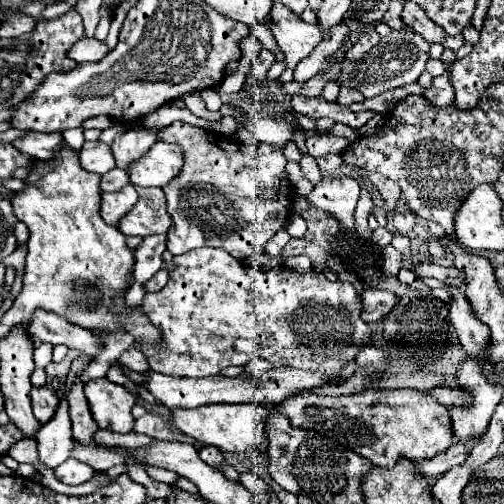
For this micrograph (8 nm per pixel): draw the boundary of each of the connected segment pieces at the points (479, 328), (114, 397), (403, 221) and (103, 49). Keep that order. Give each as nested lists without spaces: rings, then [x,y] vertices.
[[[449,289],[453,295],[451,305],[451,323],[459,335],[459,343],[463,345],[467,355],[479,355],[481,351],[485,351],[485,347],[489,347],[489,327],[485,327],[485,323],[481,323],[477,319],[477,315],[473,315],[473,311],[469,311],[469,303],[465,299],[465,295],[461,295],[457,289]]]
[[[103,377],[85,383],[85,397],[101,429],[107,427],[117,433],[129,433],[133,429],[131,407],[135,405],[135,397],[125,387]]]
[[[401,211],[393,217],[393,227],[397,233],[407,233],[417,225],[417,215],[411,211]]]
[[[83,37],[79,39],[71,49],[69,57],[75,59],[77,63],[87,63],[87,61],[99,61],[109,53],[109,47],[105,41],[99,41],[95,37]]]

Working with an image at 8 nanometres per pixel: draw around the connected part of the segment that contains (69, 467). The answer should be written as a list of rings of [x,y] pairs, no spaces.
[[[67,459],[65,463],[61,463],[61,467],[55,469],[55,475],[65,485],[81,485],[89,481],[95,475],[95,471],[87,463],[79,463],[77,459]]]

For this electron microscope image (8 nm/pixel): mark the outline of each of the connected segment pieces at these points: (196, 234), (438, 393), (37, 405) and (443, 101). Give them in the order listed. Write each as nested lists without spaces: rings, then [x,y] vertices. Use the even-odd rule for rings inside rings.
[[[173,123],[159,135],[161,141],[179,143],[185,155],[183,171],[163,187],[167,197],[167,213],[173,219],[173,225],[167,233],[167,251],[171,255],[181,255],[197,247],[221,247],[237,259],[247,259],[257,253],[265,253],[265,243],[283,227],[287,227],[289,217],[293,215],[293,189],[285,175],[287,159],[281,153],[281,147],[259,143],[245,145],[233,137],[211,133],[201,127],[187,123]]]
[[[435,387],[435,389],[429,389],[427,393],[433,395],[437,403],[443,403],[447,409],[449,407],[469,407],[471,403],[469,391],[463,391],[461,387]]]
[[[33,387],[33,415],[37,417],[37,421],[41,425],[53,417],[57,403],[59,403],[59,397],[51,389]]]
[[[449,73],[435,77],[433,85],[423,93],[423,97],[431,99],[431,103],[437,107],[451,105],[453,103],[453,85],[449,83]]]

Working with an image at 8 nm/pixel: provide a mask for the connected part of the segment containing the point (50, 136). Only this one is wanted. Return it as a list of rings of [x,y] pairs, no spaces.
[[[31,131],[27,133],[23,139],[17,139],[13,141],[13,145],[35,157],[35,159],[41,159],[41,161],[49,161],[53,159],[57,147],[63,143],[63,135],[59,131],[53,131],[53,133],[43,133],[43,131]]]

